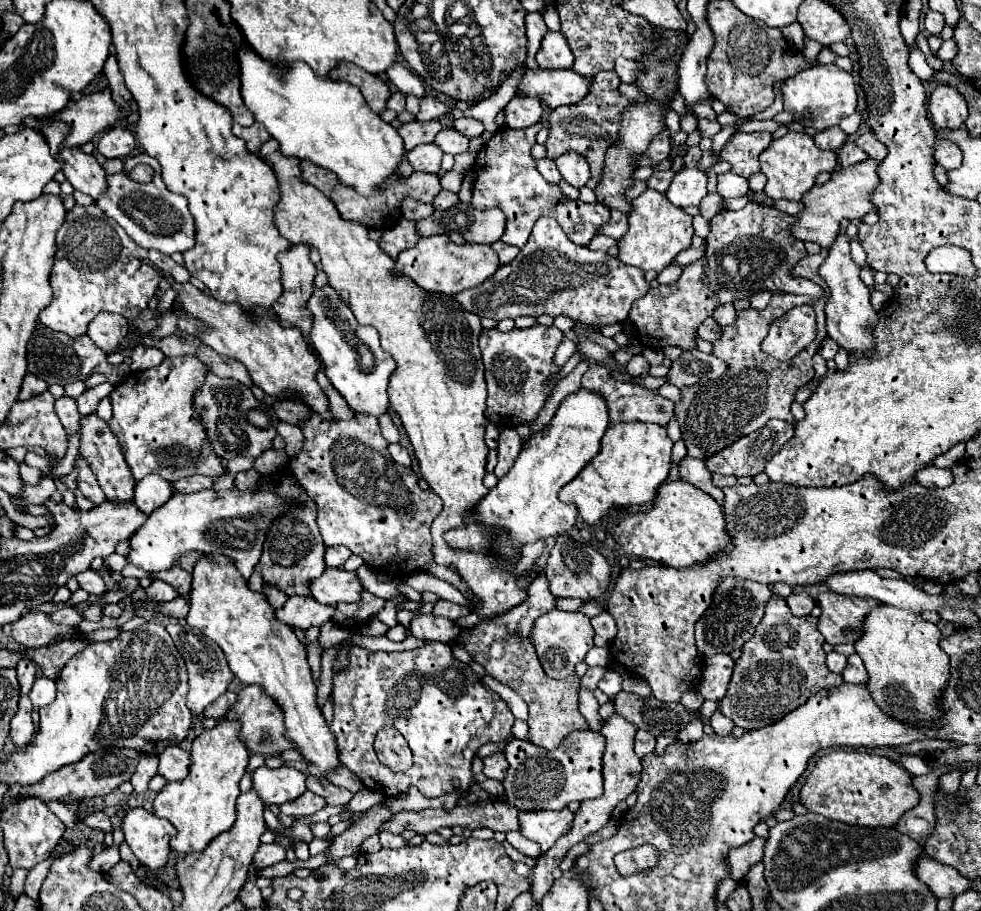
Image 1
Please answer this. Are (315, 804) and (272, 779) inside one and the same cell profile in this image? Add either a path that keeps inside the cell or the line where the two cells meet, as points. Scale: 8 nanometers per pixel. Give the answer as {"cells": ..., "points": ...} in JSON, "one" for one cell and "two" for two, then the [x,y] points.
{"cells":"two","points":[[280,807],[282,804],[290,803],[292,802],[292,800],[297,800],[299,797],[302,797],[302,794],[304,794],[304,792],[308,791]]}

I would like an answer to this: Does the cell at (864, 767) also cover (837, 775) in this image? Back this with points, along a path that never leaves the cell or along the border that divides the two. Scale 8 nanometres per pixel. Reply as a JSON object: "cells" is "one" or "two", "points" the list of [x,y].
{"cells":"one","points":[[852,773]]}

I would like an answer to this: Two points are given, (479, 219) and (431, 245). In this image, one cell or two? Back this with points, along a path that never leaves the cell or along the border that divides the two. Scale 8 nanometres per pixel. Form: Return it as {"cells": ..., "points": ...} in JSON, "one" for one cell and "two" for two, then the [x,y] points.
{"cells":"two","points":[[421,237],[446,235],[449,236],[449,239],[452,240],[452,242],[455,242],[459,245],[464,245],[467,243],[492,245]]}

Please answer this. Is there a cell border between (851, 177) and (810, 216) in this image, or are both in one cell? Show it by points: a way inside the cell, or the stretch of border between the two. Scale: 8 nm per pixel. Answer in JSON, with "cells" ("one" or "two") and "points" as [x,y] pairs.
{"cells":"one","points":[[845,190]]}

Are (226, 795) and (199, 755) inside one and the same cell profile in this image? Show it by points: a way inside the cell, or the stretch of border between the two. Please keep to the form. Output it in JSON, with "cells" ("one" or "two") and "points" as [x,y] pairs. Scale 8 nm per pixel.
{"cells":"one","points":[[210,775]]}

